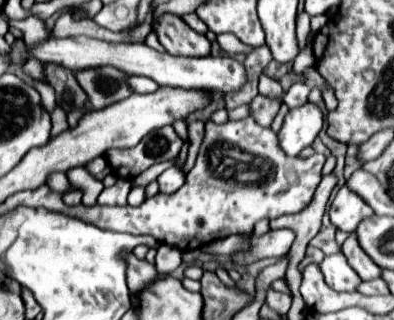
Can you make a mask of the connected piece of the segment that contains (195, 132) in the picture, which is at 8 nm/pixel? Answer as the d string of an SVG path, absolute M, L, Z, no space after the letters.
M189 121L187 123L187 131L189 131L189 153L187 153L187 163L185 163L183 173L187 173L193 167L193 163L195 163L195 157L197 157L201 139L203 139L203 127L205 125L201 121Z

